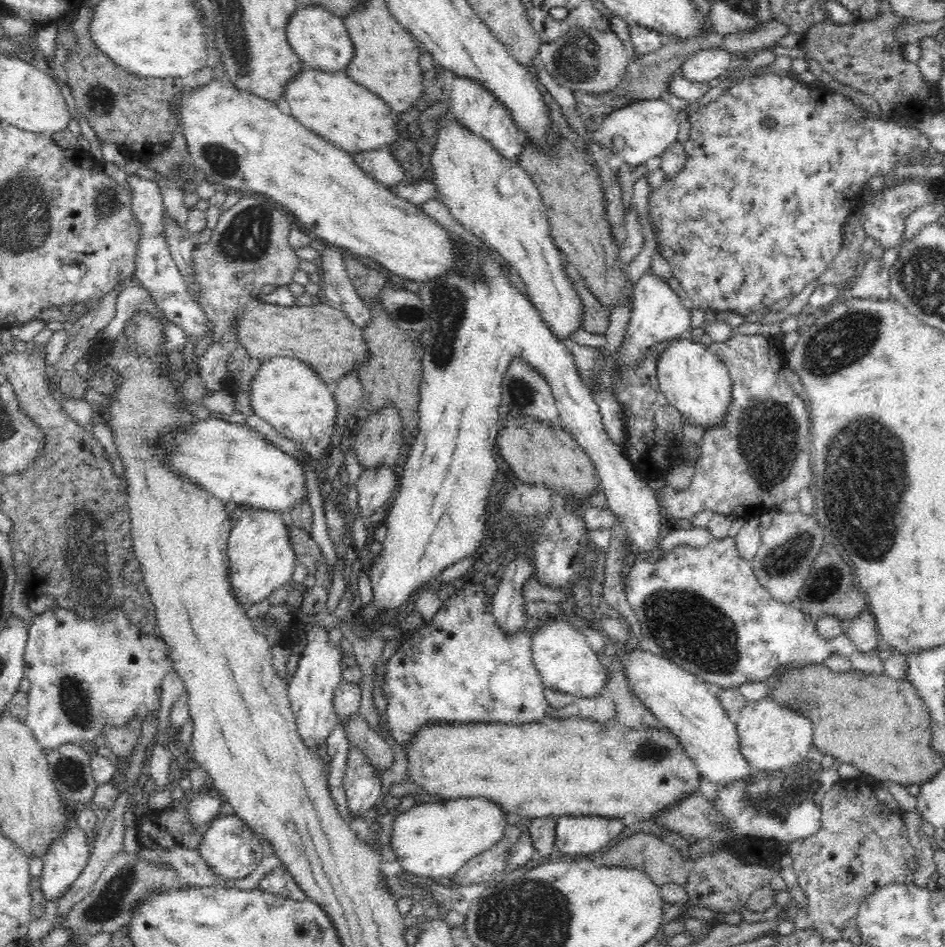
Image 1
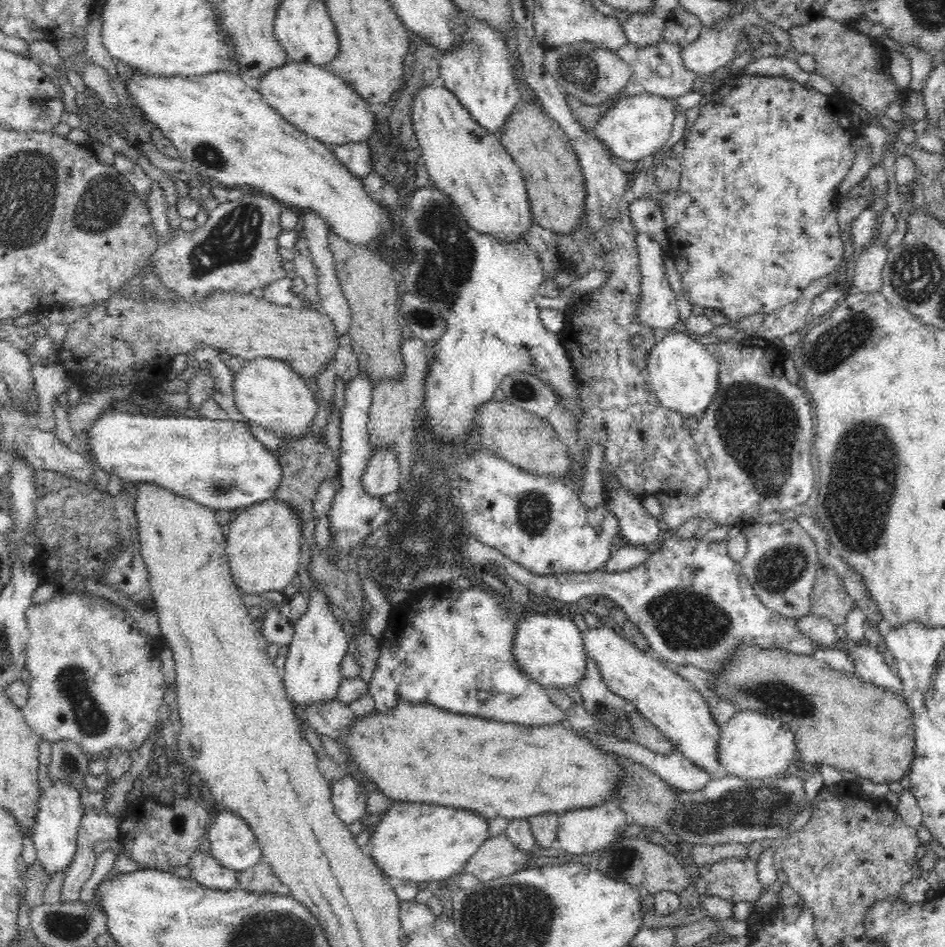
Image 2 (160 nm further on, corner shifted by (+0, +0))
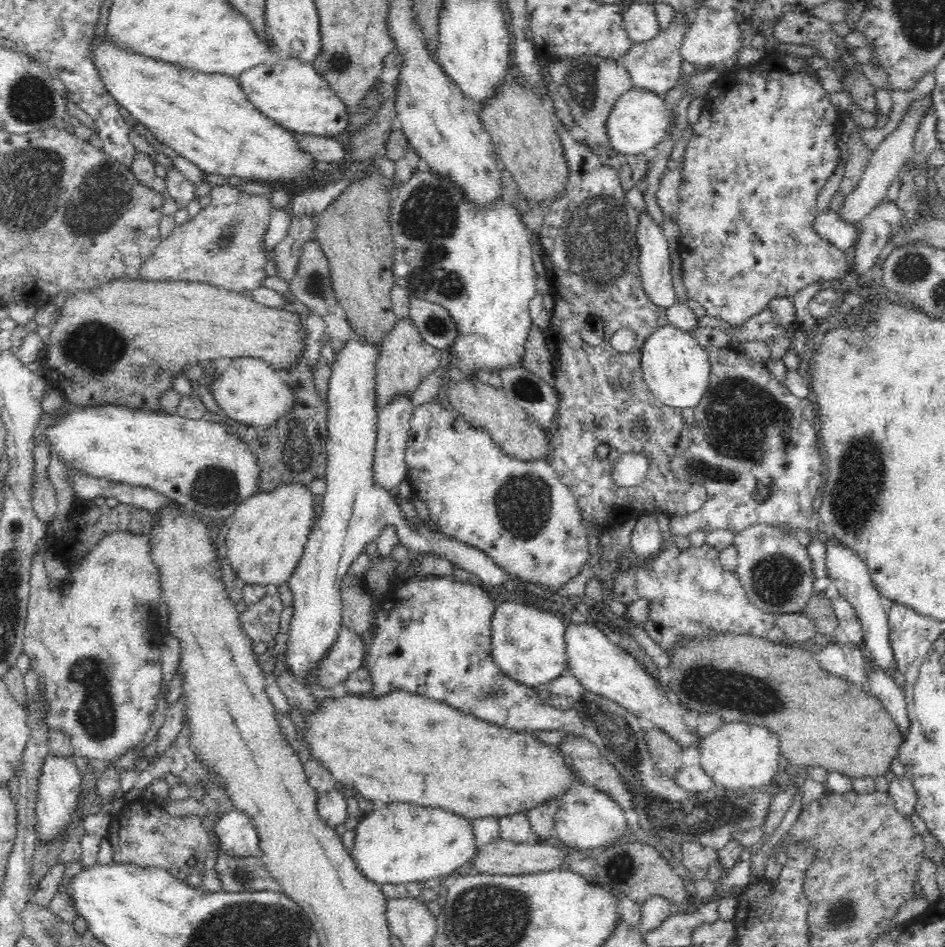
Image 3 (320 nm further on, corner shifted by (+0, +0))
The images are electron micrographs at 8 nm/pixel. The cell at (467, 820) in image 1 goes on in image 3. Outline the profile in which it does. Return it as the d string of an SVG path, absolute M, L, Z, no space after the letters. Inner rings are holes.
M409 803L378 805L354 830L350 855L358 870L372 882L404 884L436 877L453 877L476 856L474 827L470 820L449 811Z

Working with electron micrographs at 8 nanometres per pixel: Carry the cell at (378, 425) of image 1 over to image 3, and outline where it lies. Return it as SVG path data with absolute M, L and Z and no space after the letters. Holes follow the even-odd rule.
M410 316L397 320L396 326L384 338L378 349L379 357L375 369L376 410L386 406L398 395L411 394L428 376L440 366L440 349L427 344L419 334L419 330L411 321Z

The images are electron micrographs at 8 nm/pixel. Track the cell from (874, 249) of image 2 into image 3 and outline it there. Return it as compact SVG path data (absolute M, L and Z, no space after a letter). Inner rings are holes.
M886 198L856 224L859 235L850 257L859 275L872 268L882 248L886 246L894 224L898 224L900 219L900 208Z

